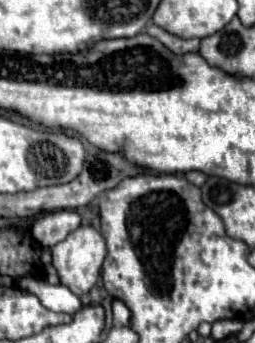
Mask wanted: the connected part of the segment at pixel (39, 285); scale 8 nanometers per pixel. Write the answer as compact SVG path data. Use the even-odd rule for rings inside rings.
M27 276L27 278L21 278L17 282L17 286L25 292L31 292L35 294L41 304L53 312L67 312L67 314L75 314L79 308L81 308L81 300L79 296L75 296L67 286L51 286L39 278L33 278L33 276Z

